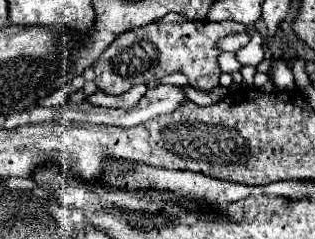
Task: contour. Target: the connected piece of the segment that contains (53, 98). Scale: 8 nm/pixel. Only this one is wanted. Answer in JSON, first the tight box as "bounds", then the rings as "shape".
{"bounds":[36,84,77,107],"shape":[[[66,84],[59,90],[55,90],[55,92],[52,92],[45,98],[40,99],[39,102],[36,103],[36,105],[44,107],[62,106],[67,103],[69,96],[76,90],[77,89],[74,86]]]}

